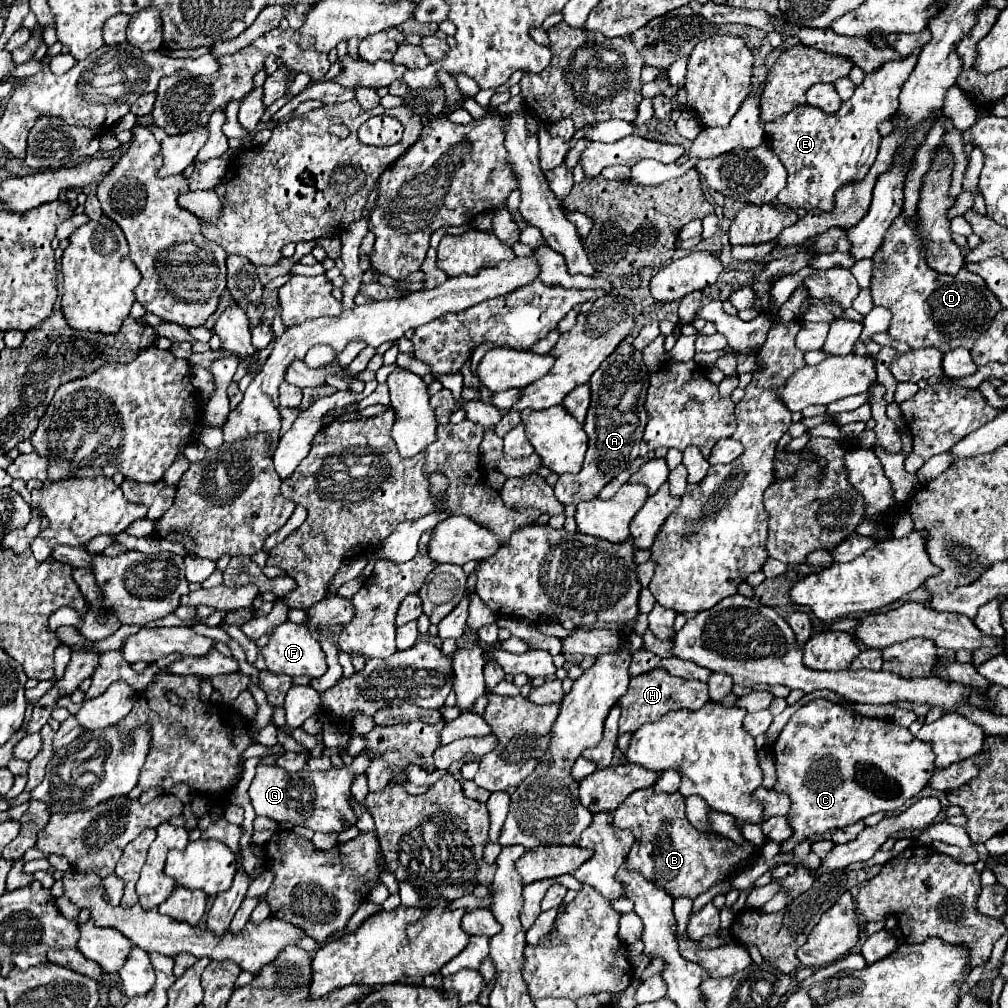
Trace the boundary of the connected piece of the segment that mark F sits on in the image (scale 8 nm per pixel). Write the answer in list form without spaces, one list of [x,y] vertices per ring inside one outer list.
[[[283,623],[279,625],[271,639],[269,645],[263,647],[263,657],[267,663],[267,669],[275,675],[283,673],[289,677],[297,677],[297,675],[309,675],[309,677],[321,677],[327,671],[327,663],[325,663],[325,653],[315,637],[315,633],[307,627],[307,625],[297,625],[297,623]]]

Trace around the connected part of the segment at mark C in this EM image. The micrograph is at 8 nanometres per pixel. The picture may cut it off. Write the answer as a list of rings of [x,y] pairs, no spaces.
[[[815,699],[795,711],[775,743],[775,791],[787,793],[791,797],[791,811],[787,819],[795,831],[793,837],[801,841],[817,833],[853,825],[877,811],[899,809],[907,799],[915,797],[927,785],[935,769],[933,759],[935,755],[931,745],[913,737],[905,727],[885,719],[861,717],[853,711],[845,711],[843,705]]]

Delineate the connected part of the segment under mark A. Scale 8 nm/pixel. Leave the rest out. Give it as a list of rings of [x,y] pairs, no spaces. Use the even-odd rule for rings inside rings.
[[[621,341],[621,345],[617,345],[617,349],[609,355],[609,361],[603,361],[593,373],[589,385],[591,405],[583,423],[583,429],[589,435],[589,449],[579,473],[559,475],[555,497],[563,505],[577,505],[581,501],[595,499],[619,471],[627,469],[627,465],[639,455],[639,443],[647,425],[643,405],[649,387],[649,371],[641,359],[641,351],[637,351],[629,341]]]

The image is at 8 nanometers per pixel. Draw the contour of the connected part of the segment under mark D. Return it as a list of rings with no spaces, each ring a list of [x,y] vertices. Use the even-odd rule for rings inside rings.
[[[901,213],[887,229],[883,245],[873,255],[869,289],[873,303],[891,311],[887,333],[911,349],[937,347],[941,353],[955,347],[971,349],[981,337],[981,329],[1001,311],[999,301],[975,273],[963,267],[957,275],[941,275],[927,265],[925,246],[917,233],[917,215],[905,219]]]

